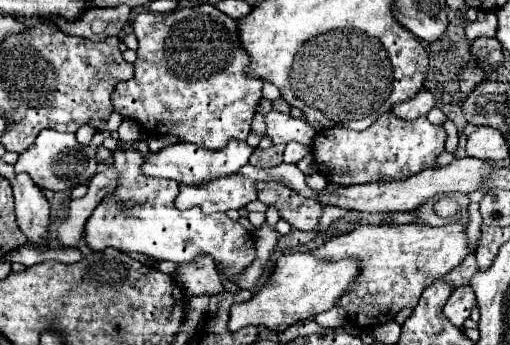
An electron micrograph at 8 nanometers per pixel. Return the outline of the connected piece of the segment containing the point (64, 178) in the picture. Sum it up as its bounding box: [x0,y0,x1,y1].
[16,130,102,190]

